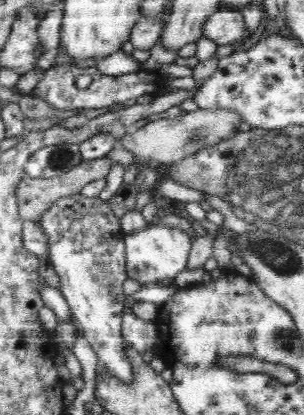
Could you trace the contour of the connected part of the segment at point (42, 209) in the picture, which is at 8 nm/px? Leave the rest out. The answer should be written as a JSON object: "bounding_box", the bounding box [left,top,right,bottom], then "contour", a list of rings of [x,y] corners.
{"bounding_box":[16,156,118,221],"contour":[[[106,156],[97,158],[95,161],[83,160],[67,173],[57,177],[49,179],[30,178],[28,175],[22,177],[18,186],[16,186],[19,216],[23,221],[39,220],[55,203],[58,203],[60,198],[70,196],[71,194],[78,194],[83,186],[86,186],[89,182],[106,178],[110,172],[110,166],[114,163],[118,164],[117,162],[112,162],[112,160]]]}

